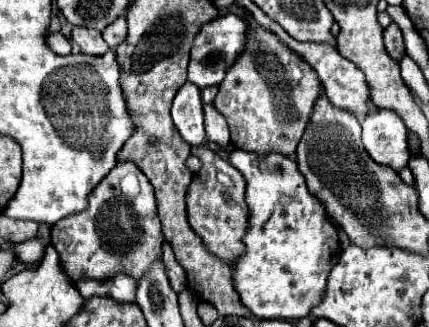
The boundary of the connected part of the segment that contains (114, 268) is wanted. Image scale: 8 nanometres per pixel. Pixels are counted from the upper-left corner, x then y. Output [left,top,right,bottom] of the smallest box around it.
[52,164,164,284]

